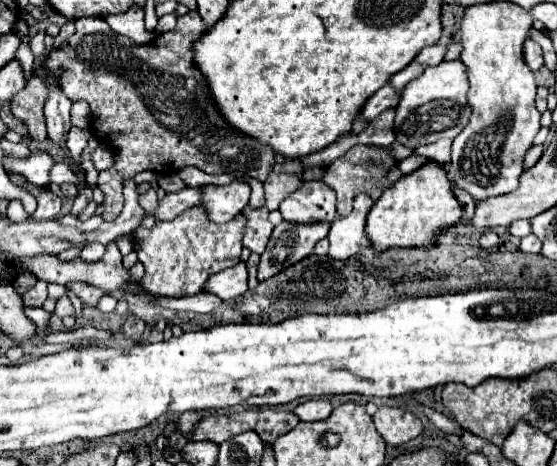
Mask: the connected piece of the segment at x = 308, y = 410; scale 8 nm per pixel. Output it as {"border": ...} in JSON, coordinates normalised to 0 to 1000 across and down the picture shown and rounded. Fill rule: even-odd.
{"border":[[[564,854],[564,858],[549,858],[542,867],[531,871],[528,888],[542,901],[542,906],[567,906],[567,901],[582,901],[589,897],[596,884],[596,867],[585,854]]]}

